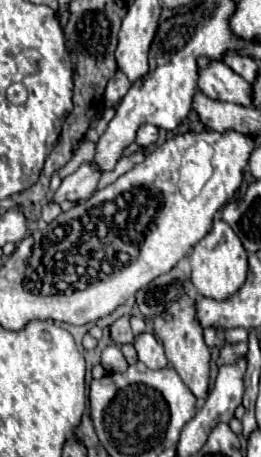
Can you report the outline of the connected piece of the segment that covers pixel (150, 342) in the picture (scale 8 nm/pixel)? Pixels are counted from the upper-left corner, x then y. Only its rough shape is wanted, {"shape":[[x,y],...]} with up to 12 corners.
{"shape":[[150,331],[134,337],[138,359],[150,369],[166,367],[160,341]]}

